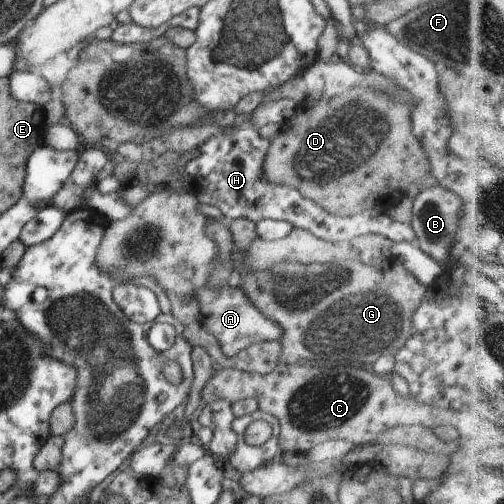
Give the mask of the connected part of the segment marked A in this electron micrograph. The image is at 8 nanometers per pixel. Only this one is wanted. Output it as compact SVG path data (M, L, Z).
M198 288L194 292L194 298L200 304L200 314L202 326L206 330L210 330L218 342L220 342L222 350L226 356L232 357L241 350L246 349L252 344L266 342L266 340L275 340L281 342L282 326L280 324L266 318L252 301L240 290L240 288Z

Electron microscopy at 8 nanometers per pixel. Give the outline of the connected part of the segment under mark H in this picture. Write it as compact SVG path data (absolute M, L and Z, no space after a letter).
M252 124L210 138L201 145L200 156L192 158L184 166L186 186L195 192L198 200L216 207L231 222L240 218L247 218L256 224L264 219L287 221L292 226L307 229L317 238L328 242L350 241L356 236L370 233L385 234L394 242L416 241L411 224L392 220L388 212L364 212L355 217L336 216L322 210L294 187L274 186L266 182L262 166L269 144Z

